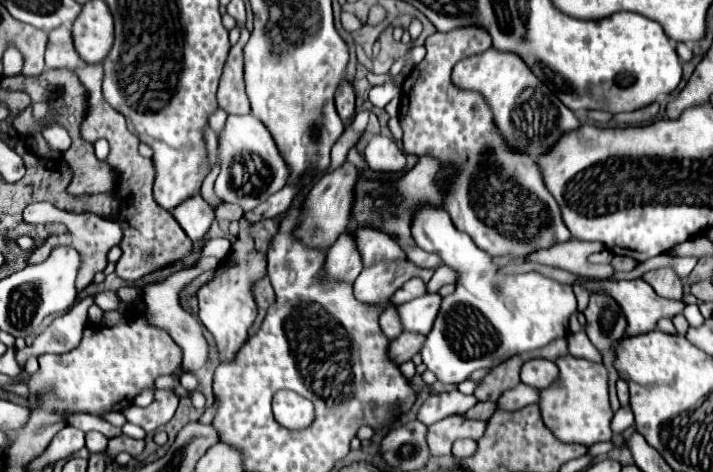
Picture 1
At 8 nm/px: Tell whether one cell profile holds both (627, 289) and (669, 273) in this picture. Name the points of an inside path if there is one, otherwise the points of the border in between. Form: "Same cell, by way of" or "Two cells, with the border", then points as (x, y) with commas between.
Two cells, with the border (642, 278), (643, 280), (645, 280), (645, 282), (648, 282), (653, 287), (653, 290), (659, 296), (662, 296), (666, 299), (682, 300)

